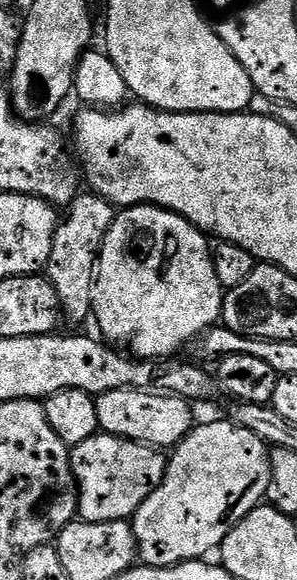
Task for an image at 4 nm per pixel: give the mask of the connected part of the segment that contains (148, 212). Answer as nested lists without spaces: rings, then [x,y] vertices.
[[[133,205],[124,208],[116,216],[110,231],[107,233],[107,238],[103,240],[103,250],[99,253],[99,264],[95,271],[95,286],[91,289],[91,313],[93,314],[93,321],[95,317],[100,331],[104,333],[102,336],[111,343],[119,343],[115,341],[131,341],[132,351],[130,350],[130,352],[136,358],[167,359],[178,354],[175,352],[186,341],[192,340],[191,342],[194,342],[200,335],[208,332],[223,316],[225,290],[223,284],[217,279],[213,249],[210,244],[207,246],[206,240],[208,241],[208,238],[202,229],[189,224],[180,213],[173,213],[170,209],[160,209],[158,205]]]

